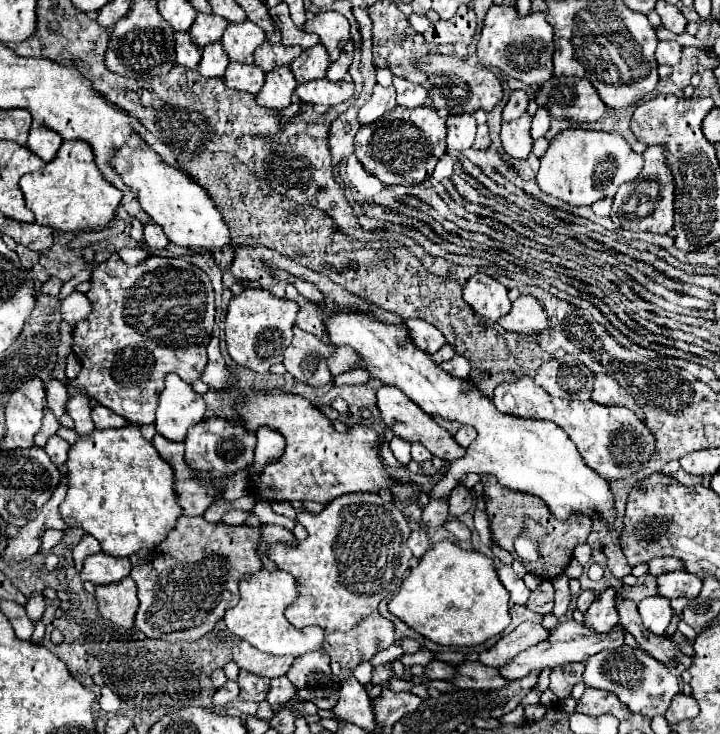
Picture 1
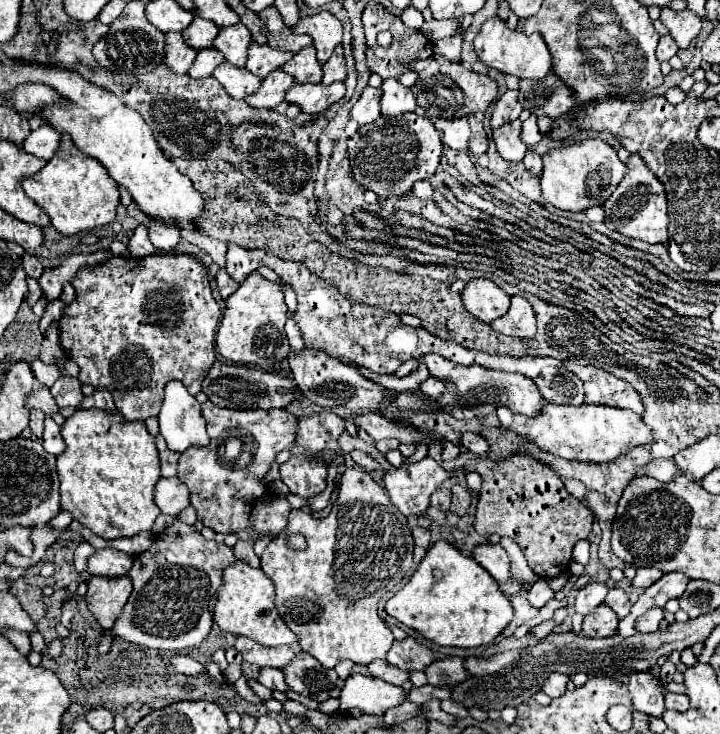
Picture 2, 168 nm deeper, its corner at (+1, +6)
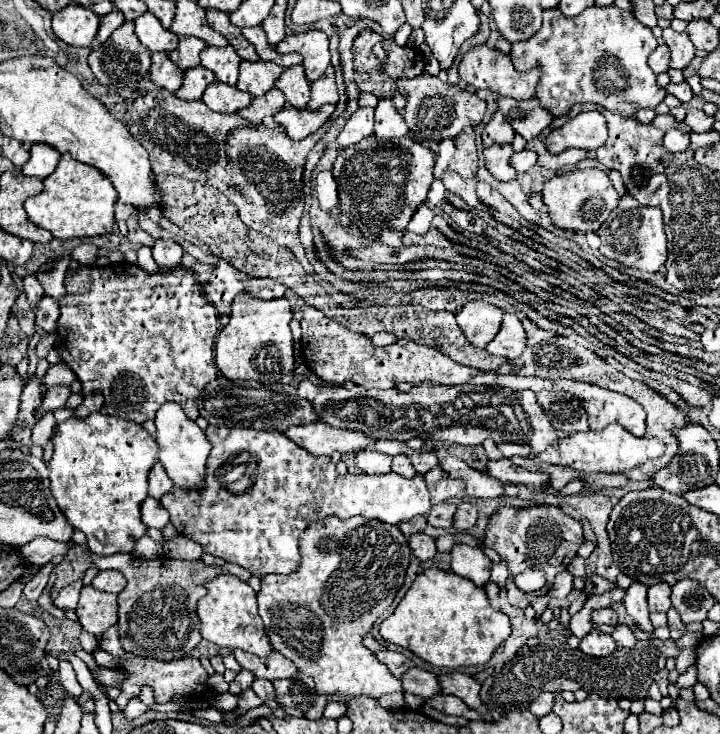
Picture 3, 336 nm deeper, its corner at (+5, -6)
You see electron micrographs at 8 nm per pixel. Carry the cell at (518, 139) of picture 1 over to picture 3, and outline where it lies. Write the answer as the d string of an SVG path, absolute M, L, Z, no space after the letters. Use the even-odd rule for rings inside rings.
M493 144L491 148L483 150L487 170L501 182L509 182L515 178L515 170L509 166L509 156L513 154L511 144Z

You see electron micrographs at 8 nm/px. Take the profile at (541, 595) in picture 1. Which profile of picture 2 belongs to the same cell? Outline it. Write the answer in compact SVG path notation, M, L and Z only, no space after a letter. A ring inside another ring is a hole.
M539 578L539 580L531 586L531 590L527 592L527 600L529 600L531 606L535 606L535 608L543 608L553 596L555 596L555 592L551 590L551 586L547 584L545 578Z

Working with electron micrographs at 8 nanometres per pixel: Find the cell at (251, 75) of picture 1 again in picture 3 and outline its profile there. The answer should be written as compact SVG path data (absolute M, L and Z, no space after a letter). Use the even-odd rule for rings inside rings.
M213 82L203 94L203 102L213 112L223 112L223 114L235 114L239 108L249 106L251 100L253 98L247 92L241 92L235 86L221 82Z

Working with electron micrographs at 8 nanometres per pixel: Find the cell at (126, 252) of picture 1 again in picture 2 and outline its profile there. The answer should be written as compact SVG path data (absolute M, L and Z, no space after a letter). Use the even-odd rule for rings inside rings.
M97 250L91 254L71 254L69 258L65 258L63 264L59 264L53 270L45 270L39 278L39 286L43 288L43 294L49 300L55 300L61 296L61 290L67 282L71 282L75 278L75 274L91 264L101 264L103 260L115 256L111 250Z

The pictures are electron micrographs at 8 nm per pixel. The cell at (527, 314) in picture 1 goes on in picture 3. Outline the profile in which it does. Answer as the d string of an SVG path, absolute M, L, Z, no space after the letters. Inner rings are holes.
M511 312L503 314L503 324L497 336L487 344L487 350L495 356L503 356L509 360L515 360L525 350L525 330L519 322L519 318Z

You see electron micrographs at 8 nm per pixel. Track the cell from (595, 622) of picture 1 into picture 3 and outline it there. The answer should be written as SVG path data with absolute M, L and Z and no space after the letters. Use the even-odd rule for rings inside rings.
M591 630L579 644L579 650L589 654L589 656L595 656L595 658L603 658L603 656L609 656L613 650L615 650L615 642L609 634L603 634L603 632L597 632L597 630Z

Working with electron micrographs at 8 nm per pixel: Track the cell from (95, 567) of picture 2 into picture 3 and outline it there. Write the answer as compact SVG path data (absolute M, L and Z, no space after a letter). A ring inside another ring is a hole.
M101 570L93 580L93 588L103 592L113 592L113 594L119 594L125 588L125 584L127 584L125 576L117 570Z

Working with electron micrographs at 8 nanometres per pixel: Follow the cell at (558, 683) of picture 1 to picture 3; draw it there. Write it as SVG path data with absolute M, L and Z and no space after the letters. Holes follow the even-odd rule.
M545 692L535 702L529 704L529 712L533 712L535 716L543 716L543 714L547 714L551 710L551 706L553 706L553 694Z

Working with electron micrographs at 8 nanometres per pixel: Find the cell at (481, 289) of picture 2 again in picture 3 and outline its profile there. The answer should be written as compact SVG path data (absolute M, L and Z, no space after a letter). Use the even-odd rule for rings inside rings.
M483 300L467 302L457 314L457 324L463 330L465 338L477 346L485 348L501 328L501 310Z

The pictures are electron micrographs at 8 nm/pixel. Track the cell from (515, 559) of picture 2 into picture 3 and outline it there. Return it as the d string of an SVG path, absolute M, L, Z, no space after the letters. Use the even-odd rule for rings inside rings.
M503 560L493 564L493 568L491 568L491 582L495 582L497 586L503 586L507 576L509 576L509 572L507 572L507 564Z

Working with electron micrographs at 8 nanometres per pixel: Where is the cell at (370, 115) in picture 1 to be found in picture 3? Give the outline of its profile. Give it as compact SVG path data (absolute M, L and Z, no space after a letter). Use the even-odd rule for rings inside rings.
M359 108L357 112L353 112L337 136L337 146L347 148L347 146L357 144L363 138L371 136L373 134L373 122L375 122L373 120L373 108Z

